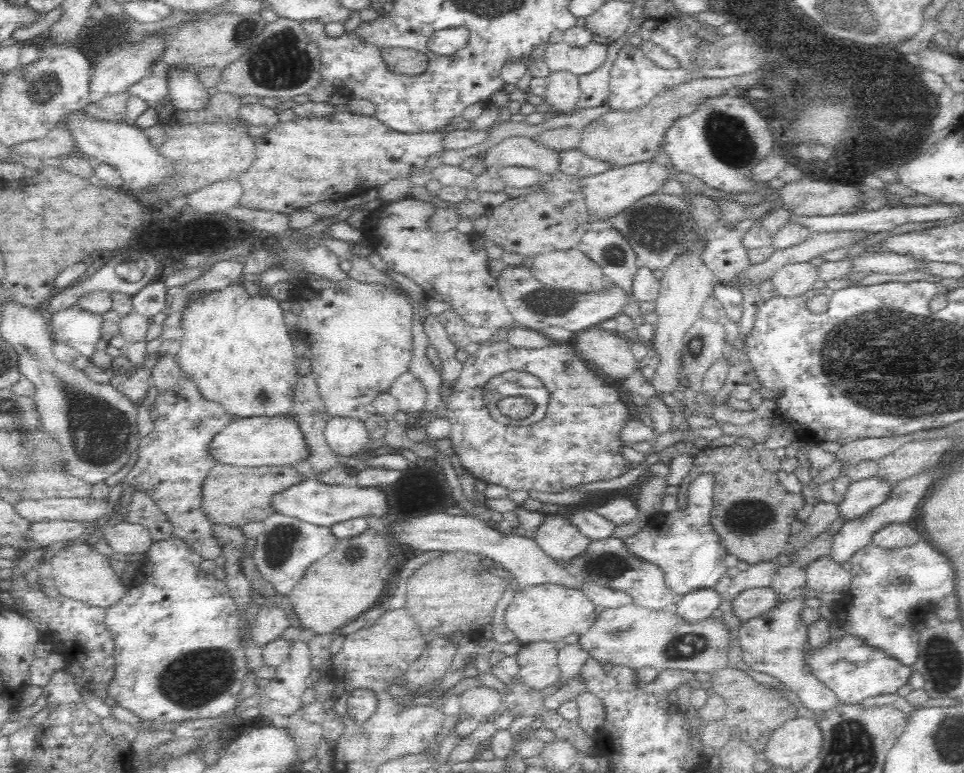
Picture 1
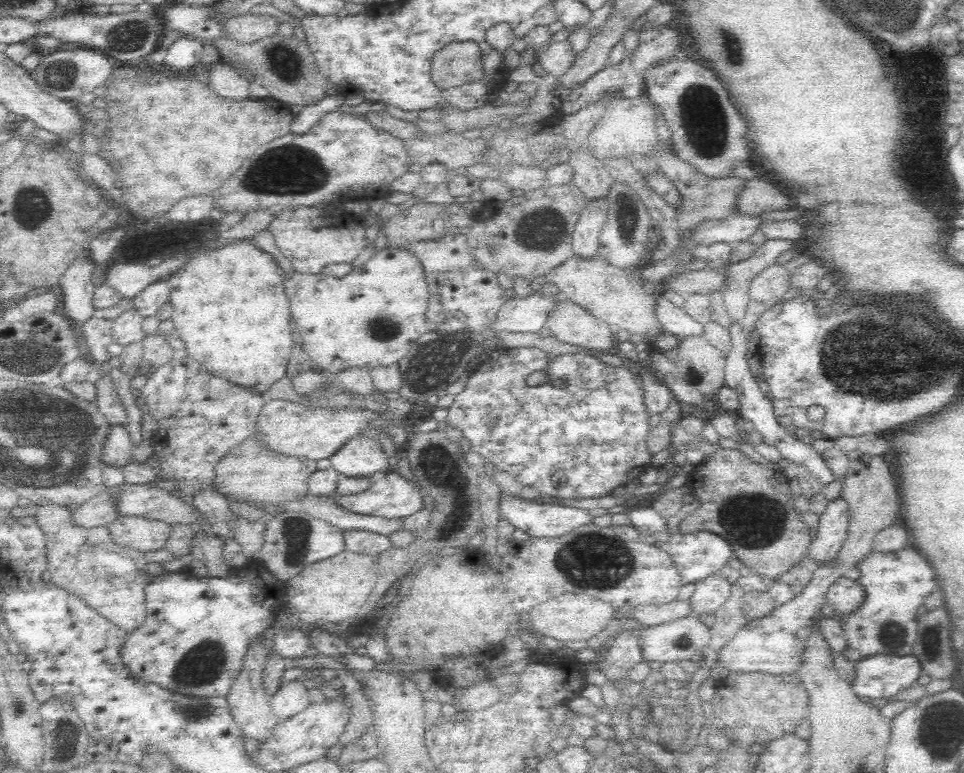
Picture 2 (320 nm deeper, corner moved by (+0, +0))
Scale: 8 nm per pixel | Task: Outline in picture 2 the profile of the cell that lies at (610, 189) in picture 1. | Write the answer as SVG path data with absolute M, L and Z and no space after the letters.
M606 200L592 201L580 213L572 238L572 252L582 259L597 258L599 237L605 221Z

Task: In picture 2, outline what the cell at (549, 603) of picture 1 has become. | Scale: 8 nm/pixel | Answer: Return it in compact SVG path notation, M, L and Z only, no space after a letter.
M568 593L535 606L530 612L530 622L534 630L544 636L562 642L572 642L572 640L590 640L592 636L602 632L614 616L614 609L607 602L600 600L597 595Z

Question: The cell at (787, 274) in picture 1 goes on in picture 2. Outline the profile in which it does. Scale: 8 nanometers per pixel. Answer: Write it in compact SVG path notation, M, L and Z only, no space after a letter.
M783 265L768 266L752 280L750 298L768 308L781 303L784 294L790 290L790 274Z

